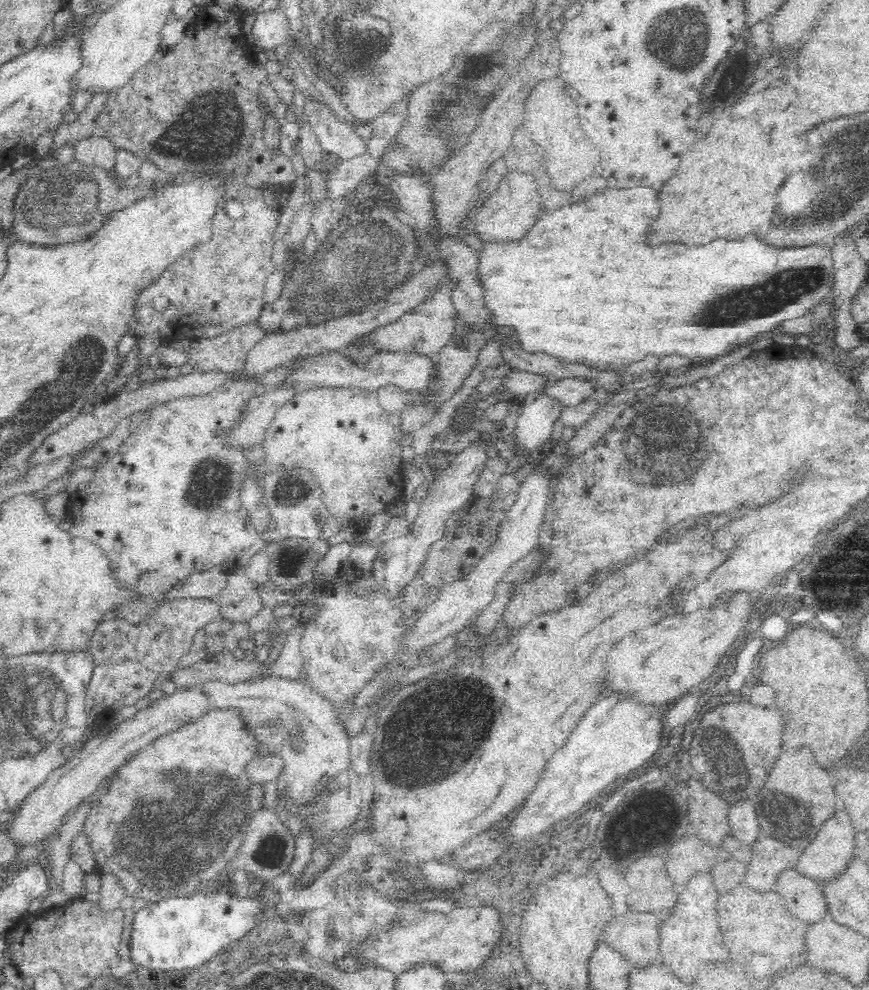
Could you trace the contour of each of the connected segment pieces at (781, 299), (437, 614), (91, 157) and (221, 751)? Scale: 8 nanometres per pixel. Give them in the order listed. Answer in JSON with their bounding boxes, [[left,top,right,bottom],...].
[[478,188,833,371],[407,467,553,650],[73,137,115,170],[81,709,256,903]]

